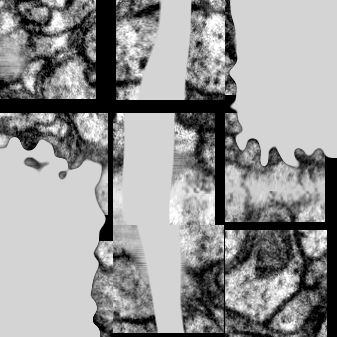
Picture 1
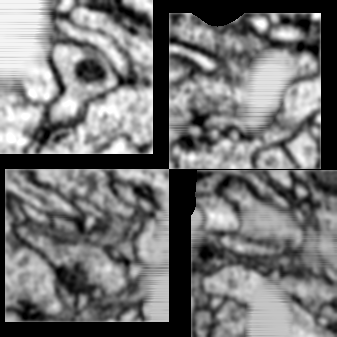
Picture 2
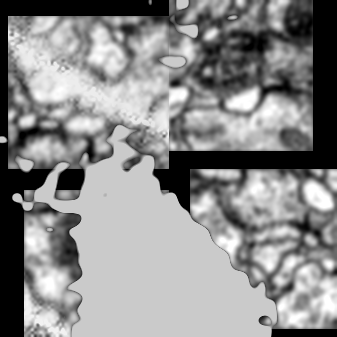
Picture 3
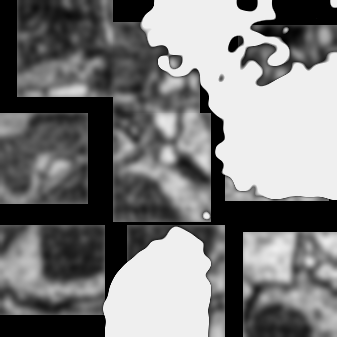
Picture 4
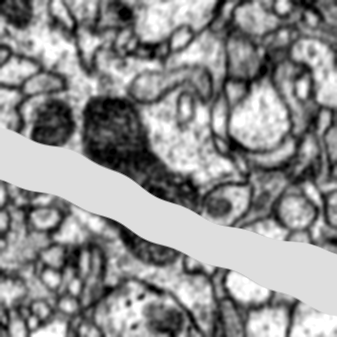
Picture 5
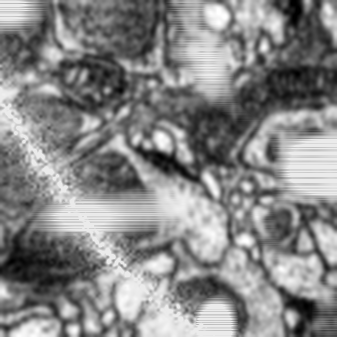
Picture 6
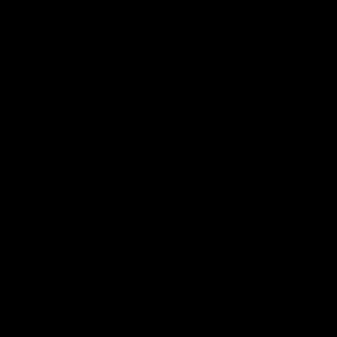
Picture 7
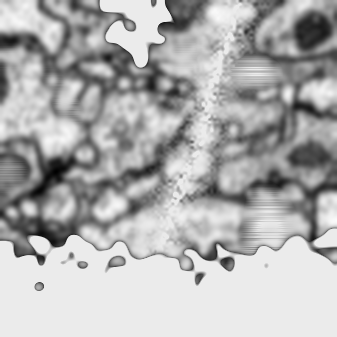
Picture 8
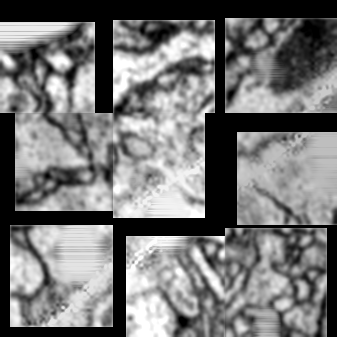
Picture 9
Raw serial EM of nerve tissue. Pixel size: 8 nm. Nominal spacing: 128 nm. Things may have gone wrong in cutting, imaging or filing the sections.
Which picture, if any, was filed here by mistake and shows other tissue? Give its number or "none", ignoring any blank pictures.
1

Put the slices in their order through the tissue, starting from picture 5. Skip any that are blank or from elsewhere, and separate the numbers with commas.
5, 9, 2, 8, 3, 4, 6

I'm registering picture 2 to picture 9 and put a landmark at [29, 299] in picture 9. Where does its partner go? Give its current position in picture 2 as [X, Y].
[52, 112]

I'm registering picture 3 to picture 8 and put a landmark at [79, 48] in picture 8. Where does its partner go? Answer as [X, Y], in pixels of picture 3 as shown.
[277, 214]

